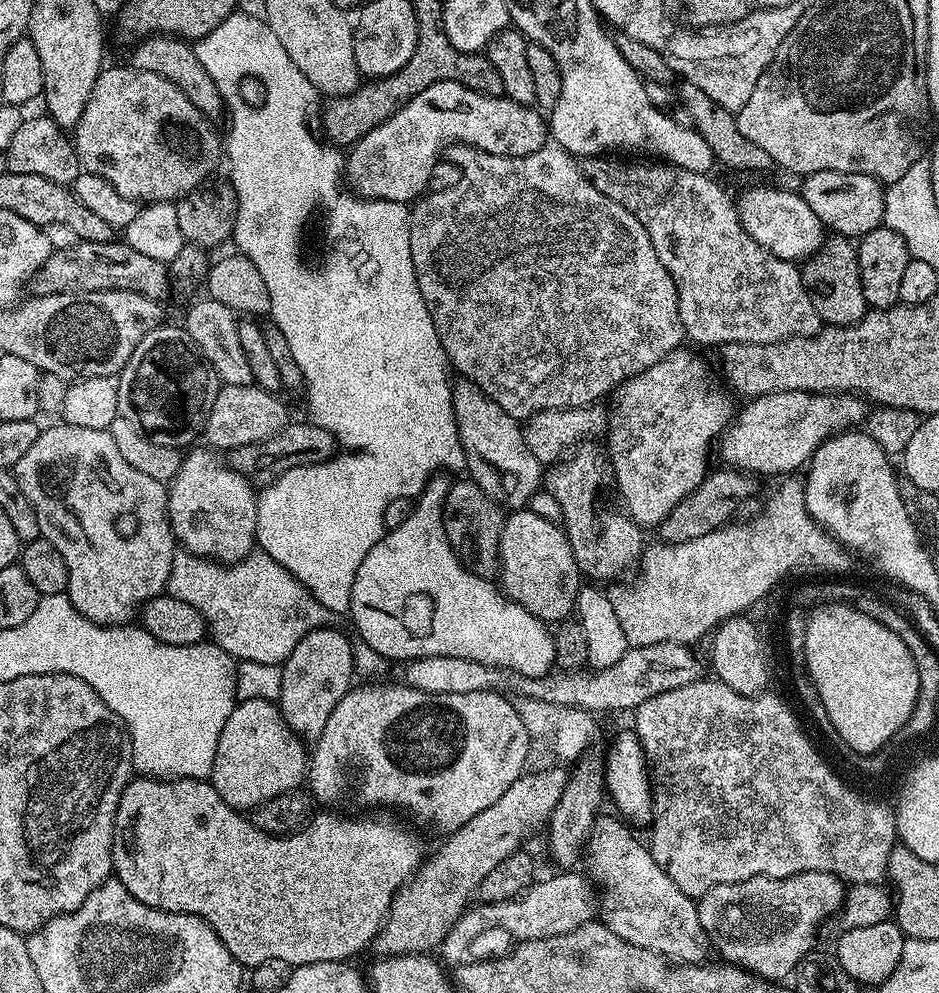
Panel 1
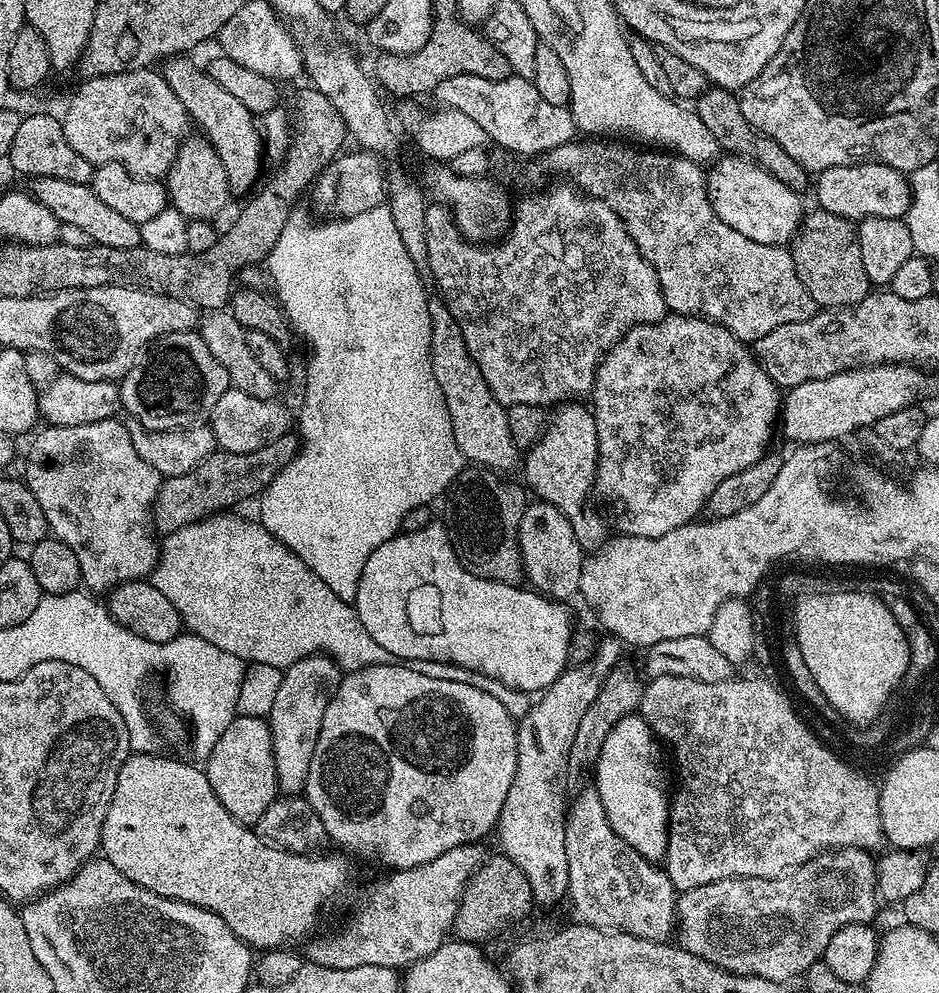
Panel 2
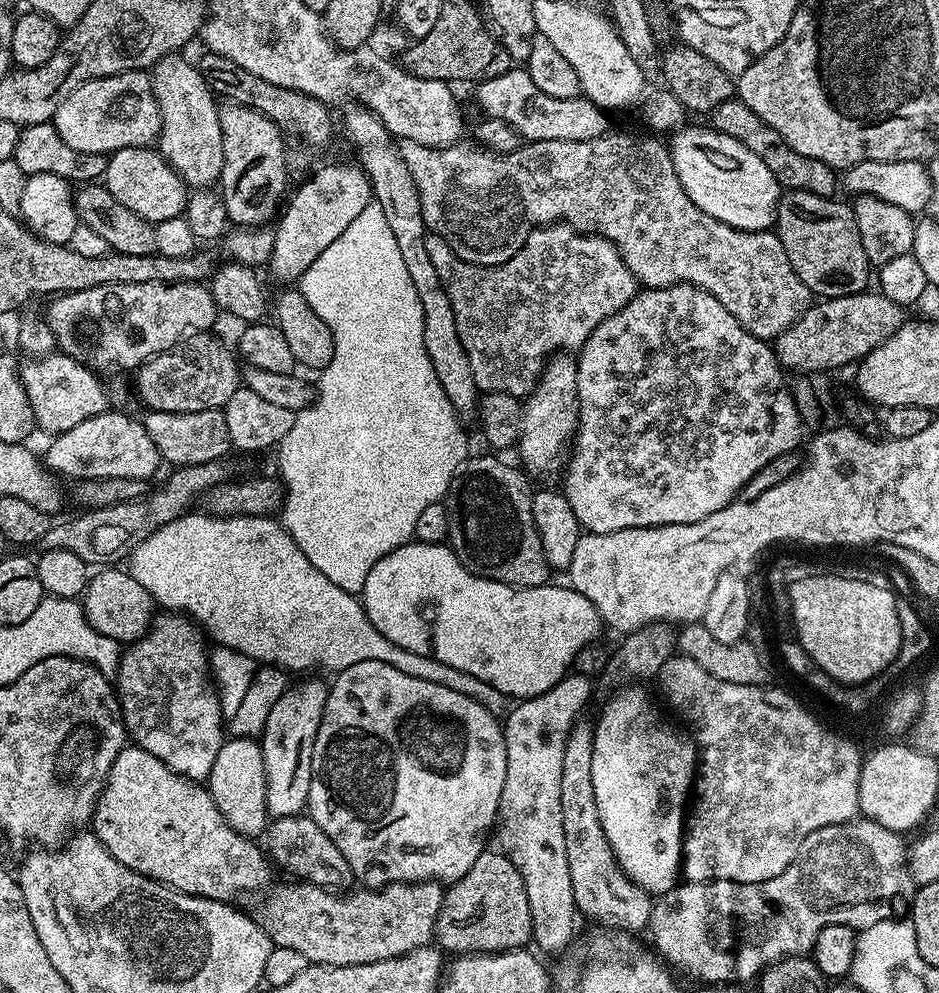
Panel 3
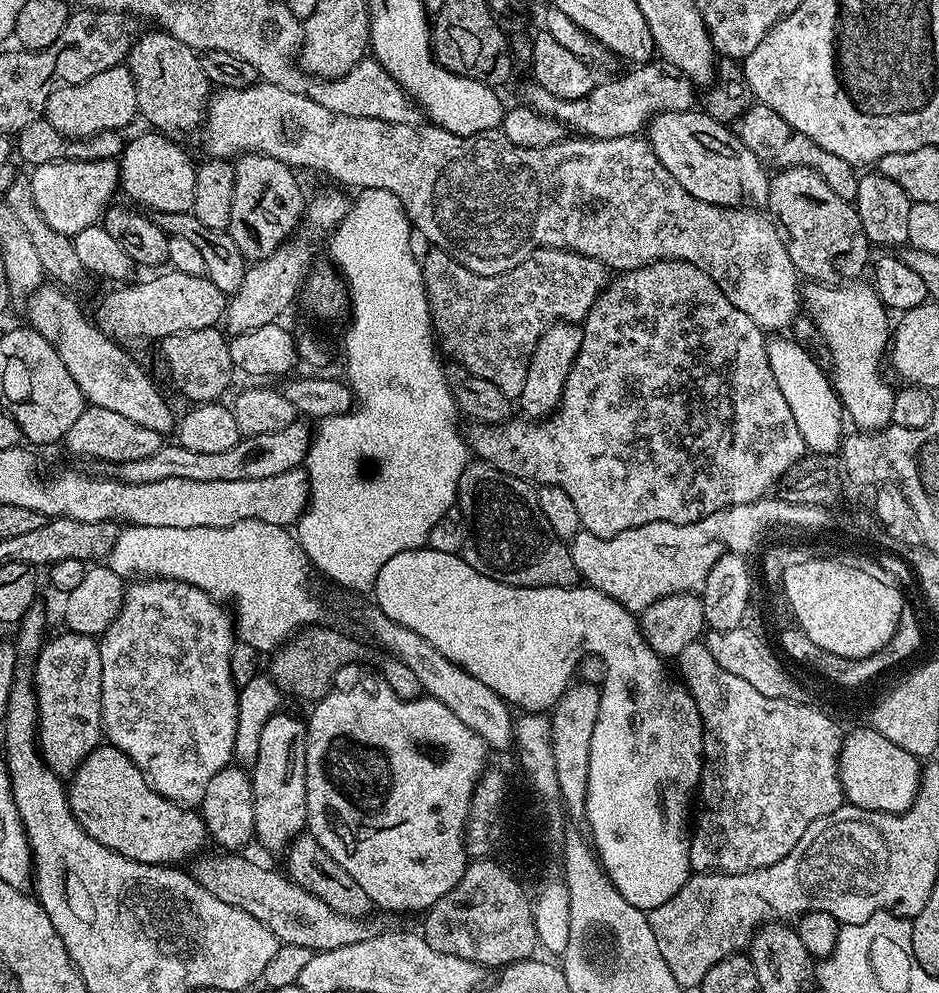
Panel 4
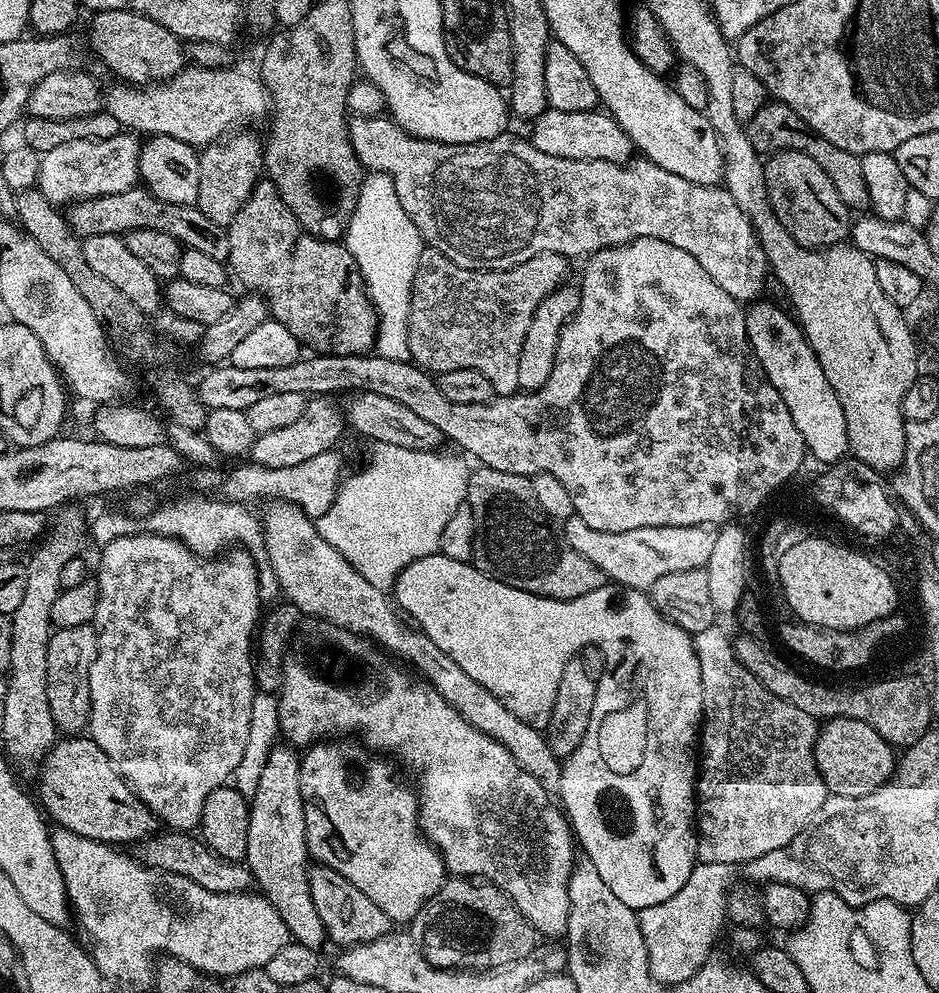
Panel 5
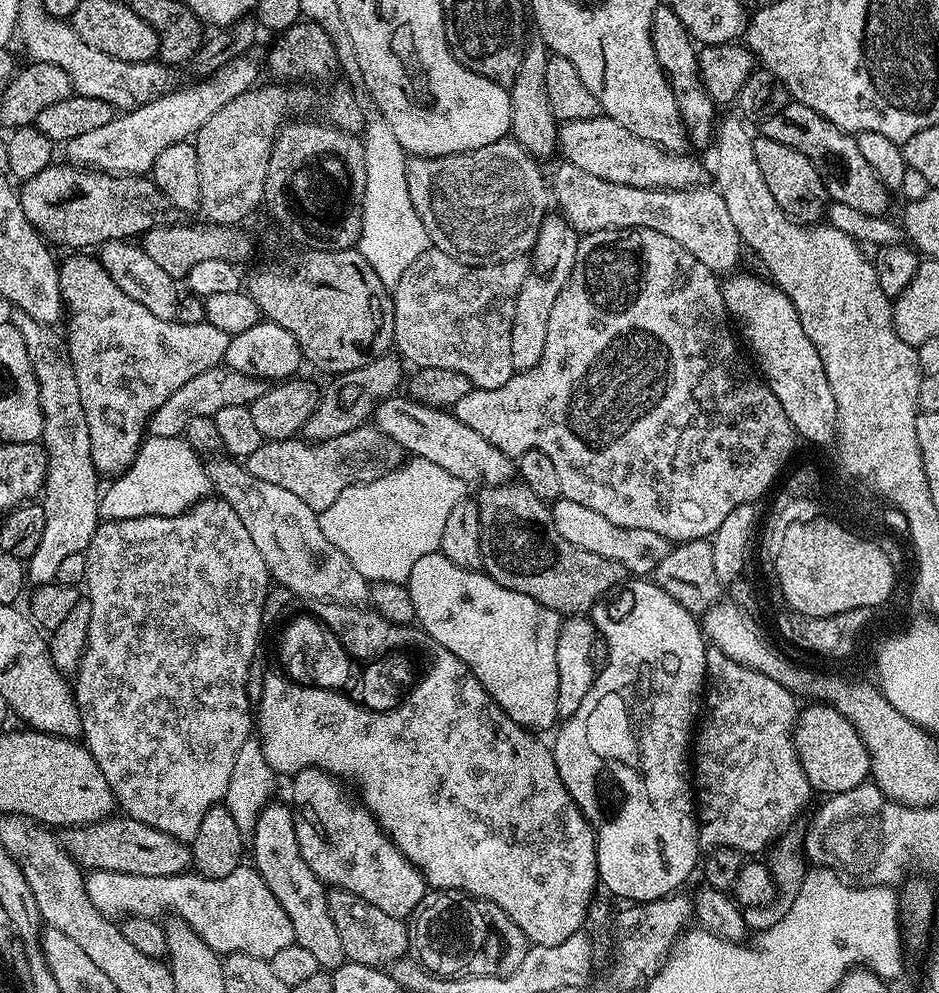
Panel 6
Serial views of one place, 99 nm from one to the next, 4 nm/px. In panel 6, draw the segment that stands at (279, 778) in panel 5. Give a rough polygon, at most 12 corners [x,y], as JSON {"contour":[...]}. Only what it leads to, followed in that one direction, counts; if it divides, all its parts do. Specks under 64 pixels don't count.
{"contour":[[268,803],[251,863],[295,943],[337,968],[346,957],[329,889],[298,850],[291,807]]}

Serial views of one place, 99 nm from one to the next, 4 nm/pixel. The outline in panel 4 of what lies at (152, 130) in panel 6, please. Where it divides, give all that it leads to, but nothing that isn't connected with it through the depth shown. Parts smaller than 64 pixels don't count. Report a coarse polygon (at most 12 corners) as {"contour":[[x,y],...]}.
{"contour":[[116,160],[31,169],[34,206],[58,234],[97,223],[120,188]]}

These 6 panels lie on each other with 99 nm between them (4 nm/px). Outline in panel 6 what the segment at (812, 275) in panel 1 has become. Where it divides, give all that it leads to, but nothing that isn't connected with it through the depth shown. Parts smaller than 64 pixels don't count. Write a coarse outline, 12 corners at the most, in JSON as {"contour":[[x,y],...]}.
{"contour":[[761,135],[754,159],[783,212],[823,221],[830,203],[806,154]]}

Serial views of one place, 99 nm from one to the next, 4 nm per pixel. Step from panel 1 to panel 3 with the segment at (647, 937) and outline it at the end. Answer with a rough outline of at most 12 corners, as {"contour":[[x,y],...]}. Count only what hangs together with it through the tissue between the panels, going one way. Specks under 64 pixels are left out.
{"contour":[[595,733],[562,758],[576,911],[640,934],[654,900],[622,870],[594,798]]}

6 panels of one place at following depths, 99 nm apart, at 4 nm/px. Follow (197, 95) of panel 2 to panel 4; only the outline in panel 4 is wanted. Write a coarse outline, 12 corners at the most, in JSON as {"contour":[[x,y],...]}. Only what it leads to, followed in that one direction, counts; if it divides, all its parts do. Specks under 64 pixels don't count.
{"contour":[[235,157],[227,233],[265,260],[306,216],[287,164]]}

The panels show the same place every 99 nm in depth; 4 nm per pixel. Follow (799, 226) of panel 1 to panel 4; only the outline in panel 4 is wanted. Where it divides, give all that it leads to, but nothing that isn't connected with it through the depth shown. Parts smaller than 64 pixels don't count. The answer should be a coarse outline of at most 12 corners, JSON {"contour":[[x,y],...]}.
{"contour":[[703,110],[655,113],[646,139],[694,198],[767,205],[770,176]]}

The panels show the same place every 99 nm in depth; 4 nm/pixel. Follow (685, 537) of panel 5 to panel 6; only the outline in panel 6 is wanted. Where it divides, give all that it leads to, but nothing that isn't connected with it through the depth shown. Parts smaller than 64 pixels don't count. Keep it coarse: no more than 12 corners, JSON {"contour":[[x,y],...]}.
{"contour":[[566,499],[551,501],[552,525],[590,554],[644,578],[670,541],[618,526]]}

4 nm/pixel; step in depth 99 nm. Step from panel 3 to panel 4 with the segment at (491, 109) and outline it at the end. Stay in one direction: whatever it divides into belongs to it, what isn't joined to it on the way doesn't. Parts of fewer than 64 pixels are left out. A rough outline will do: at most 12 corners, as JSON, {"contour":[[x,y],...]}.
{"contour":[[653,58],[586,98],[528,82],[523,103],[593,140],[690,112],[697,85]]}

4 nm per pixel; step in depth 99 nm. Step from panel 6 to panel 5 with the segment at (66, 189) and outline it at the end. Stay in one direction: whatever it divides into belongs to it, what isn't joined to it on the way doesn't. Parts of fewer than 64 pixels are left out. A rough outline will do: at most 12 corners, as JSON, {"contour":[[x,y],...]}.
{"contour":[[149,188],[81,200],[66,219],[81,237],[162,230],[227,261],[227,227]]}

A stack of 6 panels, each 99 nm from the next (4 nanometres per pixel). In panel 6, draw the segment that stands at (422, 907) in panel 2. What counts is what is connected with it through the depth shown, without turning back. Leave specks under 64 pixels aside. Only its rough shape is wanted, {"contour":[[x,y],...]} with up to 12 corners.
{"contour":[[123,814],[65,828],[84,870],[162,878],[185,841]]}

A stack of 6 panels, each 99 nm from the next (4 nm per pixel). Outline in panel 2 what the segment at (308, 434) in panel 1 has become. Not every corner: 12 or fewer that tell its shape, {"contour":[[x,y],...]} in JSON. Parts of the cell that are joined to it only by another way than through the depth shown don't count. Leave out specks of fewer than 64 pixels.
{"contour":[[299,435],[217,450],[169,476],[152,504],[167,534],[259,497],[300,453]]}

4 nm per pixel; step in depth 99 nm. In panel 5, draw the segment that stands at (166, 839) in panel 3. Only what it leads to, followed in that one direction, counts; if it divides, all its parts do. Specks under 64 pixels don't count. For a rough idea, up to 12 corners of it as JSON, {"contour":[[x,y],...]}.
{"contour":[[87,735],[39,761],[53,825],[113,846],[156,815]]}

